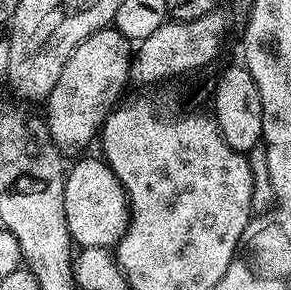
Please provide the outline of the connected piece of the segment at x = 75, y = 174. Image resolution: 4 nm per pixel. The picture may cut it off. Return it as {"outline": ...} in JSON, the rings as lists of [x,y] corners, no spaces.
{"outline":[[[99,156],[79,158],[76,166],[67,170],[64,178],[64,206],[66,207],[66,227],[70,227],[70,235],[77,246],[89,249],[102,247],[112,249],[119,245],[128,230],[130,206],[128,193],[122,183],[108,166],[108,162]]]}

